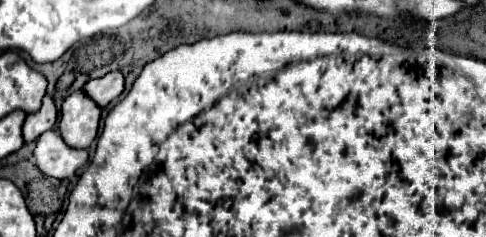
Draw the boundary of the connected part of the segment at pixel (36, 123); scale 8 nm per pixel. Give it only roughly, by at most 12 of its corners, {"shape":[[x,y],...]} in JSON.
{"shape":[[52,95],[30,113],[22,131],[26,143],[36,141],[56,125],[58,109]]}

